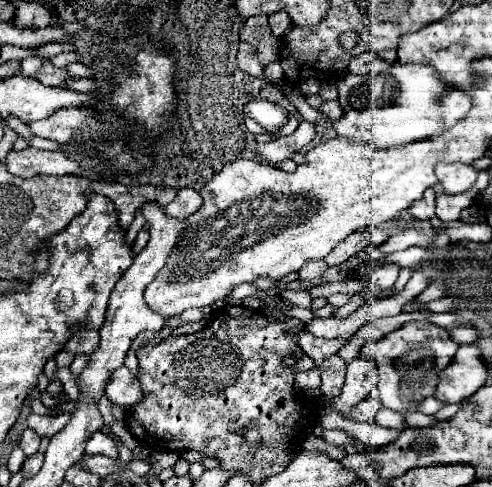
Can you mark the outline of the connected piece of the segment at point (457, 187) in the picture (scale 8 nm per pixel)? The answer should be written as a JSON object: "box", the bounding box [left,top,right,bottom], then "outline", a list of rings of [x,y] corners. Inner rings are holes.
{"box":[434,164,476,194],"outline":[[[436,164],[434,168],[438,184],[434,186],[436,194],[462,194],[476,182],[476,170],[470,164]]]}

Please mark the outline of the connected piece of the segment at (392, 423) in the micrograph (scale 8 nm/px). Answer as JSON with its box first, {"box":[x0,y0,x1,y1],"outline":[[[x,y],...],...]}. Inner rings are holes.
{"box":[375,406,408,431],"outline":[[[382,406],[375,417],[375,422],[378,425],[386,428],[397,429],[399,431],[406,429],[408,426],[405,423],[403,414],[393,411],[387,407]]]}

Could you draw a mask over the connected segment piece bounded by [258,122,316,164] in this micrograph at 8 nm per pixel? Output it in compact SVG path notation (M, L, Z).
M302 122L294 134L282 136L268 144L258 144L258 154L270 164L280 164L286 158L292 158L292 154L304 150L312 142L314 134L316 134L314 126L308 122Z

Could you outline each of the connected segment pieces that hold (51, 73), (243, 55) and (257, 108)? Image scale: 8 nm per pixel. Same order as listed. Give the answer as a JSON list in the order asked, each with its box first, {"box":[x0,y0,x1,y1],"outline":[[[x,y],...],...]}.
[{"box":[32,60,72,86],"outline":[[[44,60],[42,68],[32,78],[42,82],[44,86],[62,86],[66,80],[72,80],[62,68],[56,68],[50,60]]]},{"box":[236,42,262,76],"outline":[[[240,42],[236,60],[238,60],[238,68],[244,70],[246,74],[250,74],[250,76],[260,76],[260,70],[262,70],[262,68],[260,68],[260,62],[256,60],[256,54],[254,54],[252,46]]]},{"box":[244,100,288,134],"outline":[[[252,100],[250,104],[246,104],[244,112],[256,124],[260,124],[268,134],[276,134],[288,120],[288,112],[282,106],[272,104],[268,100]]]}]

